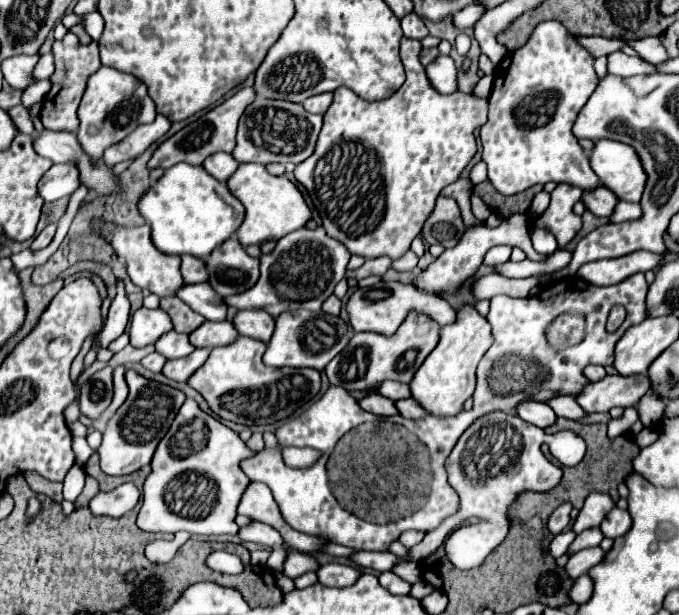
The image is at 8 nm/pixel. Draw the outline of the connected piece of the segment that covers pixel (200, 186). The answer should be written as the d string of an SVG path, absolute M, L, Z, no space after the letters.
M175 164L141 198L141 216L151 226L153 244L165 254L191 254L207 258L217 246L237 232L245 218L245 206L229 192L227 184L213 180L203 166Z

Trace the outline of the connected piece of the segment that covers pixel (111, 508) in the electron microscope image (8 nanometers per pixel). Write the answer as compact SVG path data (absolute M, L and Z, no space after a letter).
M123 484L119 488L115 488L113 492L99 492L89 508L93 516L108 515L114 518L119 518L125 513L132 510L139 500L139 492L133 484Z

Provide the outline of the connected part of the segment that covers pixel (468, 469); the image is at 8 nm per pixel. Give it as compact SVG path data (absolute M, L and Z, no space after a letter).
M495 412L495 414L489 414L481 420L477 420L463 432L463 436L459 438L459 442L455 444L455 448L451 450L451 454L445 462L445 470L449 474L449 484L459 494L459 512L449 516L435 530L427 532L425 538L421 540L421 544L413 546L405 558L399 558L391 552L357 552L357 554L353 554L351 560L357 562L359 566L367 566L367 568L373 568L379 572L391 572L395 568L395 564L399 564L399 562L419 562L419 560L427 558L439 546L445 544L445 540L449 538L451 532L455 532L463 524L469 524L471 519L472 524L477 524L479 520L493 520L493 524L497 524L498 547L509 534L509 526L511 526L509 510L513 508L515 500L523 492L529 492L529 490L531 492L549 492L561 482L563 472L559 466L551 464L543 456L543 452L541 452L543 442L549 446L553 458L557 458L566 467L572 467L581 462L587 449L583 438L575 432L563 430L563 432L555 434L546 433L545 440L545 432L541 428L527 424L517 416L505 416L505 414Z

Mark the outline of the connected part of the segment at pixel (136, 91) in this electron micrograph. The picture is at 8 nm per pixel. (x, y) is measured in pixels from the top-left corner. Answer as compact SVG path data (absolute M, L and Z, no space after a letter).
M103 66L89 78L87 90L85 90L85 96L81 100L77 114L81 120L77 138L83 146L83 150L91 158L101 158L105 148L121 142L141 122L151 122L157 116L157 110L155 110L155 102L149 100L147 88L141 80L137 80L131 74L117 72L109 66Z

